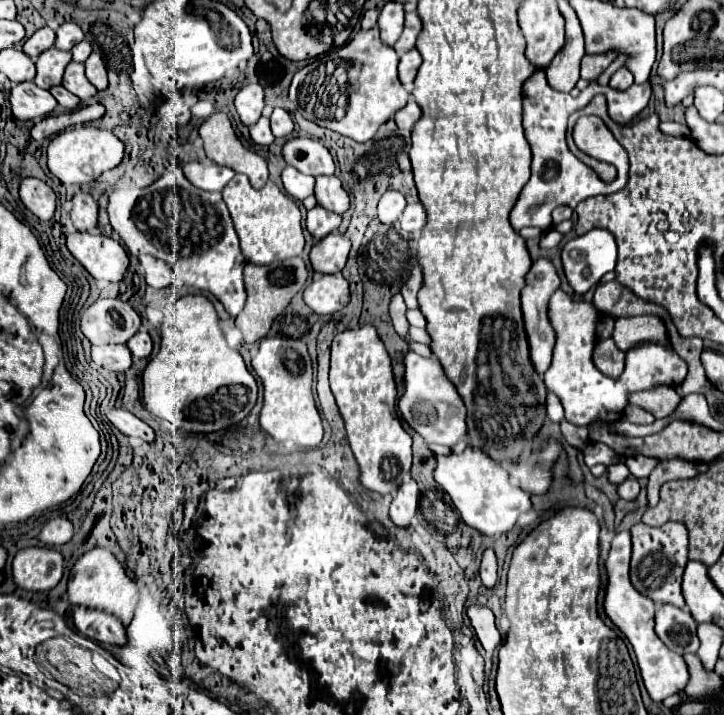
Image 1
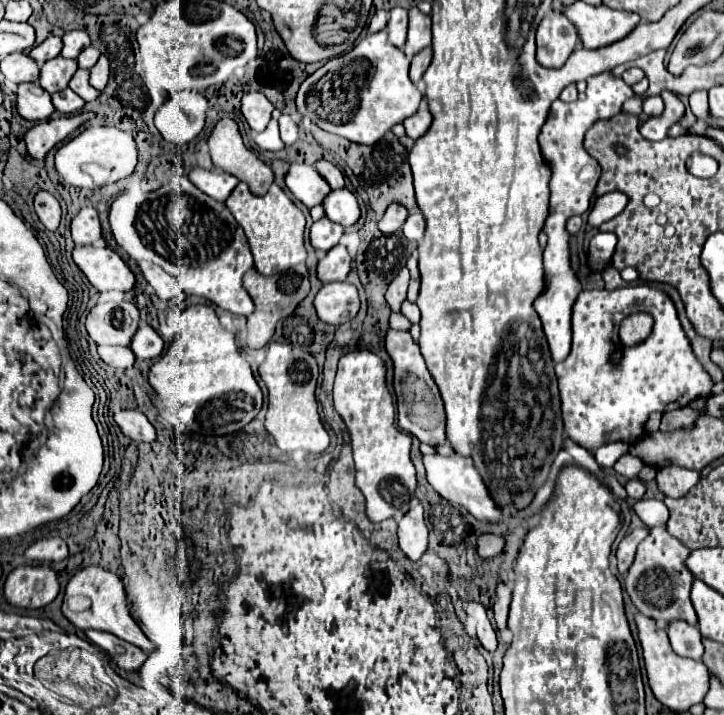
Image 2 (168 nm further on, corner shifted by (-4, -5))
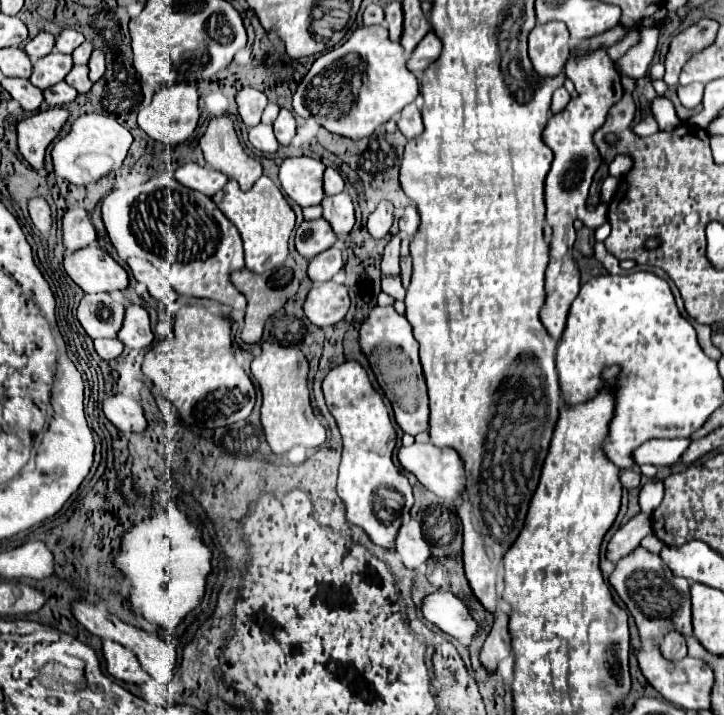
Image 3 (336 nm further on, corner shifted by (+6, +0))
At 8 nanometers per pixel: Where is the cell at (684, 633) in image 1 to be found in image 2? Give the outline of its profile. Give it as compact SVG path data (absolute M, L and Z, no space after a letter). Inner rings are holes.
M675 621L667 629L669 641L673 645L673 651L681 657L691 657L691 659L701 659L703 655L703 645L701 645L701 633L697 627Z

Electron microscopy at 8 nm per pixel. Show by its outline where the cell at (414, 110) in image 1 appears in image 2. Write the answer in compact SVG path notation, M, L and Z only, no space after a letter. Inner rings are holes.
M423 101L421 109L419 109L415 115L407 117L407 119L403 121L403 125L405 125L407 135L409 135L411 139L419 139L421 135L425 135L427 129L431 127L431 113L429 113L429 109L427 109L427 103Z

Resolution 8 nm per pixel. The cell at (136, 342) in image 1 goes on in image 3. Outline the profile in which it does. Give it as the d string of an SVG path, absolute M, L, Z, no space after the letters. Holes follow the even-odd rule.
M129 306L127 308L123 328L119 330L119 340L127 348L135 348L135 350L151 346L153 332L151 332L149 314L145 308L141 308L141 306Z

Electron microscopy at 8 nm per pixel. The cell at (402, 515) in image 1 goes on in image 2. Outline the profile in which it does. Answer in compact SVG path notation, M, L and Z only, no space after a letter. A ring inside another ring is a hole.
M415 499L415 505L399 521L399 547L411 559L419 561L429 545L429 529L423 519L423 507Z

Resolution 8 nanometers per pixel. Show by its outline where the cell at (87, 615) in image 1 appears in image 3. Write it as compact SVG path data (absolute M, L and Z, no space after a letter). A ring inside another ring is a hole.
M103 640L103 654L105 654L105 658L111 658L105 662L107 662L107 672L113 678L133 682L133 684L141 684L141 682L149 680L149 674L145 674L145 670L141 670L141 664L137 662L137 658L133 658L133 652L125 650L125 646Z

